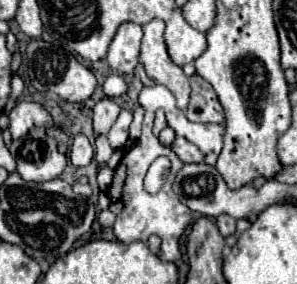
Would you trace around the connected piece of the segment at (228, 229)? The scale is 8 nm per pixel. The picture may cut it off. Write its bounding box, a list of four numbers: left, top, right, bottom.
[216,214,236,238]

